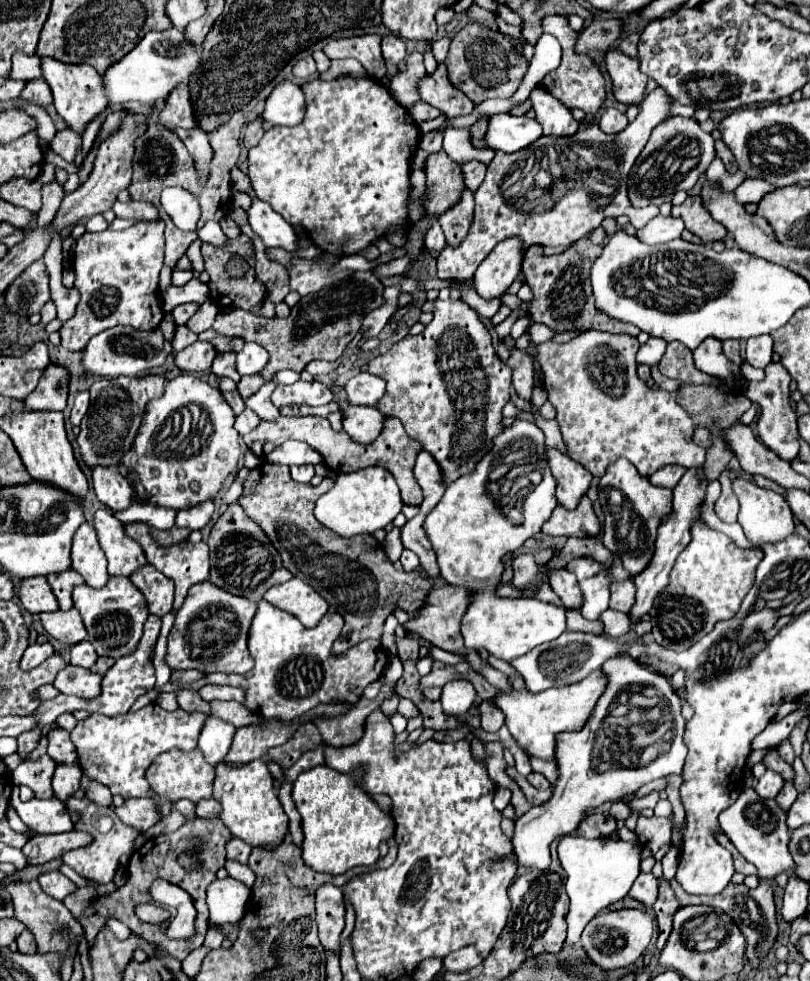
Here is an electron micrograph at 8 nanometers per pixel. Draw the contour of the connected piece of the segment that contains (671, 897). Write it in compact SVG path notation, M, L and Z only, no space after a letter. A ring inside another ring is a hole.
M665 878L659 880L659 898L653 906L655 914L657 914L657 922L659 922L659 938L657 938L657 950L661 952L669 934L671 934L671 928L673 928L673 914L681 908L673 888L669 886L669 882Z

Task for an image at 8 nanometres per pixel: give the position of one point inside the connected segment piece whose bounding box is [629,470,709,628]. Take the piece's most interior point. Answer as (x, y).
(688, 496)

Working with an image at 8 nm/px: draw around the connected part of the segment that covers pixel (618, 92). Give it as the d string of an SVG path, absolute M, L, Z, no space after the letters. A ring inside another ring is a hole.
M617 50L607 54L607 72L613 80L613 94L623 104L641 104L645 98L647 76L641 74L639 62Z

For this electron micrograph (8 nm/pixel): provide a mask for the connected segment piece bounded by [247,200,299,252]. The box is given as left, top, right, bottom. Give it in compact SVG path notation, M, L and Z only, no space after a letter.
M253 200L251 210L247 212L249 224L255 234L261 236L265 246L271 248L283 248L287 252L297 250L297 234L291 224L285 222L281 214L277 214L267 202Z

